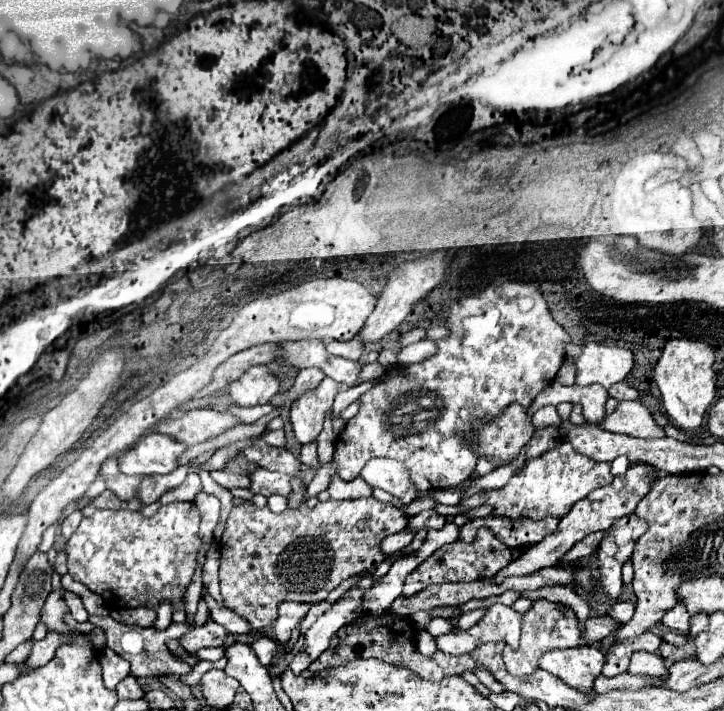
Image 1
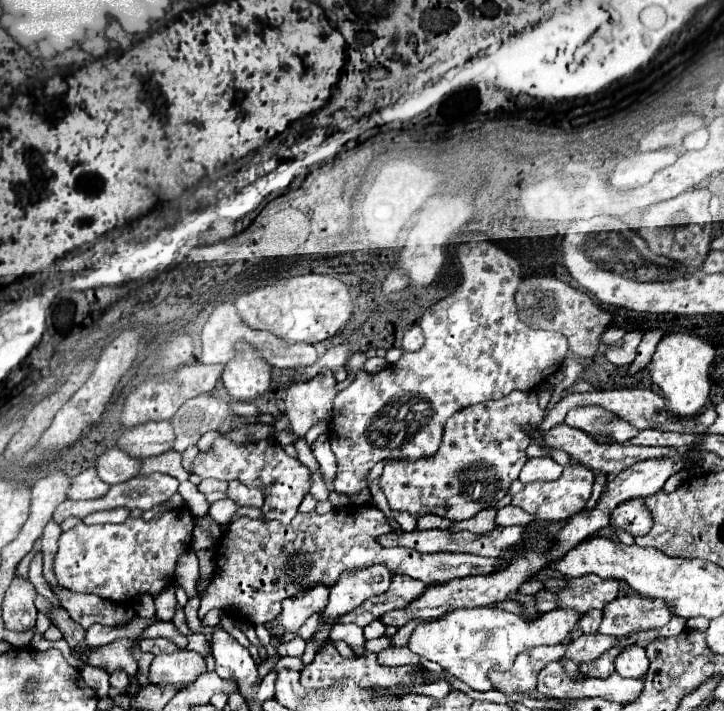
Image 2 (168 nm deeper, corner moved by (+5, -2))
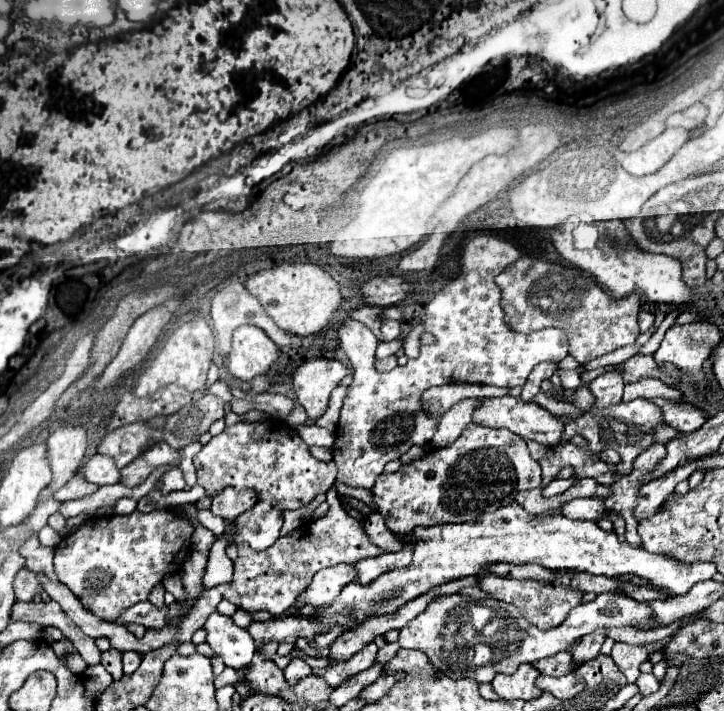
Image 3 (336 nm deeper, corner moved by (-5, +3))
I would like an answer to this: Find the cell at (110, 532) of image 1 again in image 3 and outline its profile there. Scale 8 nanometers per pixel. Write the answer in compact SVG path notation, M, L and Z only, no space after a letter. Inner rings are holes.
M156 509L152 513L134 511L130 515L90 517L76 531L68 533L54 555L54 571L82 605L100 619L112 621L124 609L146 601L154 585L166 575L178 573L192 547L192 523L176 513Z

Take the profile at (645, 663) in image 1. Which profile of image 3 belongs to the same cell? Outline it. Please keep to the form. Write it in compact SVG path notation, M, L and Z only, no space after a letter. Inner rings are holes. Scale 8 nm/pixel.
M616 643L612 649L612 659L618 665L618 669L626 675L630 683L636 681L640 673L640 665L644 661L650 661L650 653L644 645L628 645L628 643Z

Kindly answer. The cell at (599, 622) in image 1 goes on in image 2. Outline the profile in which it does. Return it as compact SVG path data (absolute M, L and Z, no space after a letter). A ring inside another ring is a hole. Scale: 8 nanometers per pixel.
M622 596L606 606L606 614L598 632L620 638L640 630L662 628L672 616L674 612L668 602L644 596Z

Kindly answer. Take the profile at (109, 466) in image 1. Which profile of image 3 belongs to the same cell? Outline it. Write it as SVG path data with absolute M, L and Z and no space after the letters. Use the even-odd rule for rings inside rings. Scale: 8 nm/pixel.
M78 473L78 475L72 477L62 489L58 489L58 491L54 493L54 497L56 497L58 501L80 499L80 497L84 497L84 495L90 495L90 493L98 491L98 489L100 489L98 485L90 485L90 481L86 481L86 479Z

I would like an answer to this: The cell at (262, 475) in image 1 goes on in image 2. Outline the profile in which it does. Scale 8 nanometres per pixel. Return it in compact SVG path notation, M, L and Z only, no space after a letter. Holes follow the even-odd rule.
M236 480L228 482L226 496L230 500L234 500L238 506L254 506L254 508L260 508L264 504L264 494L260 490L248 490L244 484L240 484Z

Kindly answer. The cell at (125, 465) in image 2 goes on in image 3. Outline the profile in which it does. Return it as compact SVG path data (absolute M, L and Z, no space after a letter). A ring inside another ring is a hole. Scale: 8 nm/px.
M96 453L82 469L80 473L96 485L112 485L112 483L120 483L120 469L114 467L114 459L112 457L102 457L100 453Z

